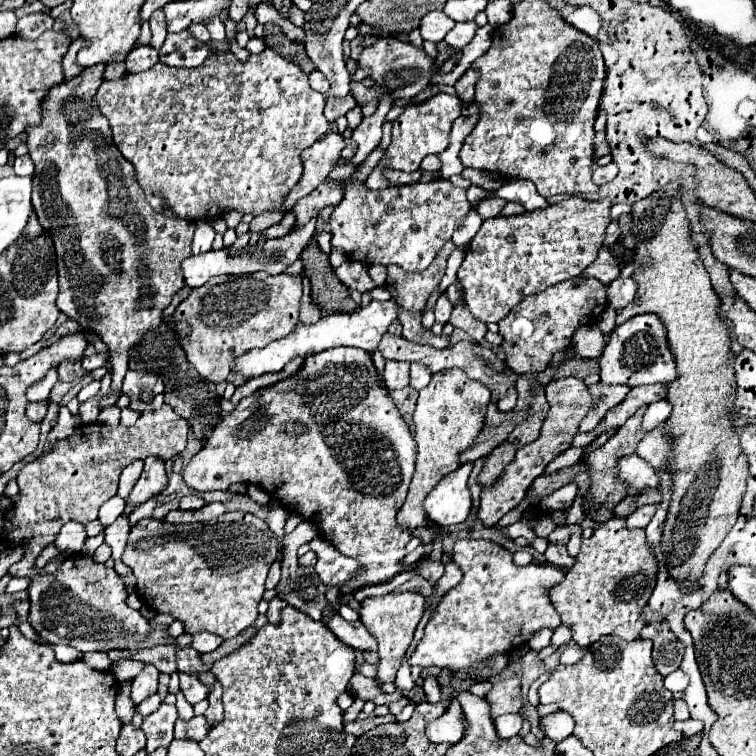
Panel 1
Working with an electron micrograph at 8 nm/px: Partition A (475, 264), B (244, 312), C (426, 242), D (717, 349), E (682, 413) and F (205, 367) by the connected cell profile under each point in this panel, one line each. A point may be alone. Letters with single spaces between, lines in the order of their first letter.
A
B F
C
D E

